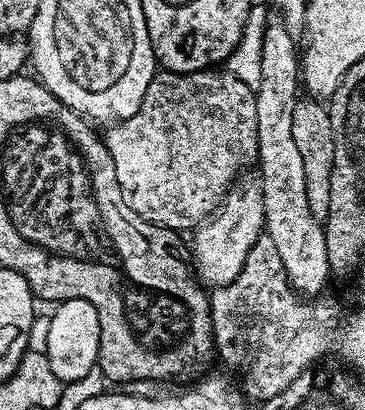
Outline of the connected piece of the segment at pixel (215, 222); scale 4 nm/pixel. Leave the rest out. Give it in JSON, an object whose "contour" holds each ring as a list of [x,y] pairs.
{"contour":[[[235,185],[223,198],[222,205],[193,231],[192,266],[197,277],[210,288],[228,285],[241,272],[249,249],[264,234],[265,224],[261,185]]]}

